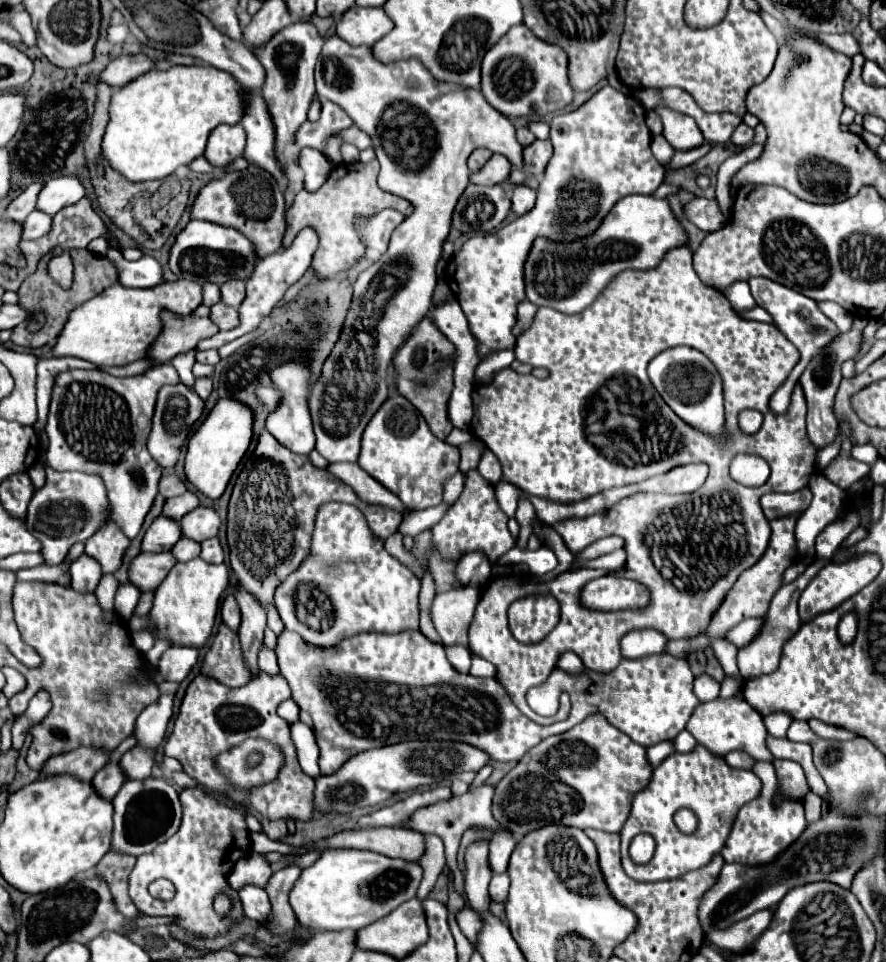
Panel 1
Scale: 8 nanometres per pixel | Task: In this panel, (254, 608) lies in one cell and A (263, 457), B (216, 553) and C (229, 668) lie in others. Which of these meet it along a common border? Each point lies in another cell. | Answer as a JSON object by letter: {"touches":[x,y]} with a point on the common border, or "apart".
{"A":{"touches":[252,594]},"B":"apart","C":{"touches":[243,654]}}

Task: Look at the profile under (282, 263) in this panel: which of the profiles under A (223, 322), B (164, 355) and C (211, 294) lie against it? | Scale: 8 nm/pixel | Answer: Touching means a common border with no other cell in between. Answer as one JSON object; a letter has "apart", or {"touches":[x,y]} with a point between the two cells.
{"A":{"touches":[235,326]},"B":{"touches":[206,338]},"C":"apart"}

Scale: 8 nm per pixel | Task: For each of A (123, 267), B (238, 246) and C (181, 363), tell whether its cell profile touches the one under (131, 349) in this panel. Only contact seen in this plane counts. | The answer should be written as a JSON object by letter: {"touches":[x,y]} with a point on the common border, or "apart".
{"A":{"touches":[138,287]},"B":{"touches":[190,280]},"C":"apart"}

